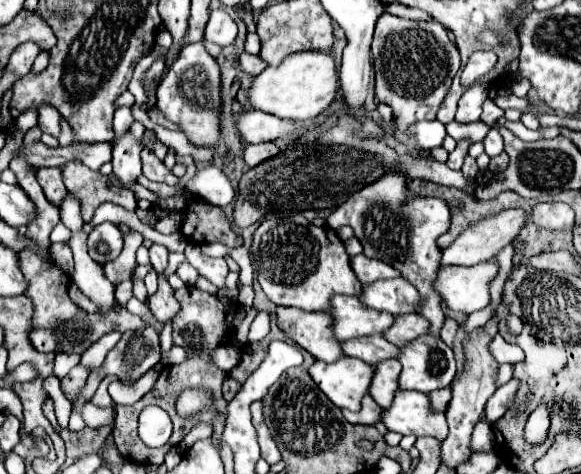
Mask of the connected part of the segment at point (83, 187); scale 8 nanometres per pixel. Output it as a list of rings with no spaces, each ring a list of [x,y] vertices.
[[[80,161],[62,165],[62,175],[64,175],[66,189],[76,199],[80,199],[80,211],[84,221],[90,221],[96,207],[106,201],[122,205],[128,211],[136,209],[136,197],[130,189],[114,187],[108,177],[104,177],[100,171],[92,171],[84,167]]]

